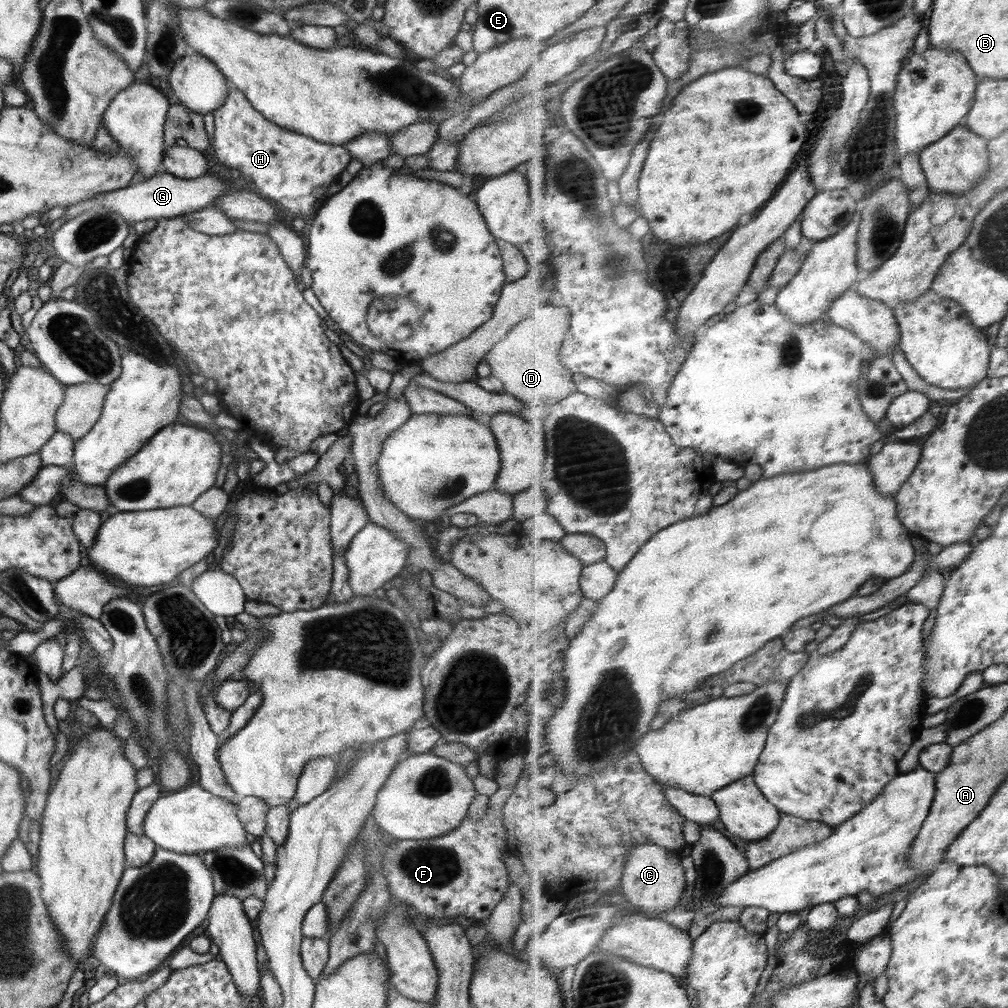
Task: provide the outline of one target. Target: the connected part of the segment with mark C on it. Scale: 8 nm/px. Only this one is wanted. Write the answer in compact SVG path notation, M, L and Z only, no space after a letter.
M650 843L636 846L636 850L628 856L623 885L619 890L633 908L638 908L644 914L662 914L680 906L691 888L686 882L686 870L680 852L672 852L666 846Z

